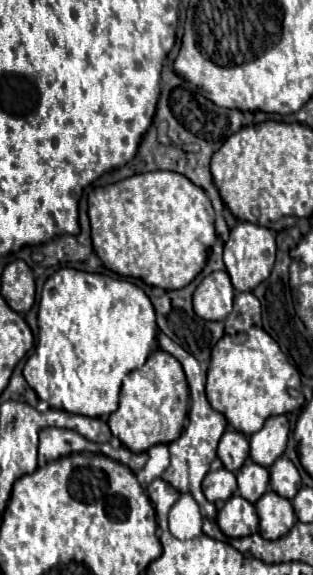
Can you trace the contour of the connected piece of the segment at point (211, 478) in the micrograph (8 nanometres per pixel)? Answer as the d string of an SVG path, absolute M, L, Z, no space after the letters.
M219 468L215 472L209 472L203 480L203 494L209 502L227 500L237 492L237 480L235 474L227 468Z

